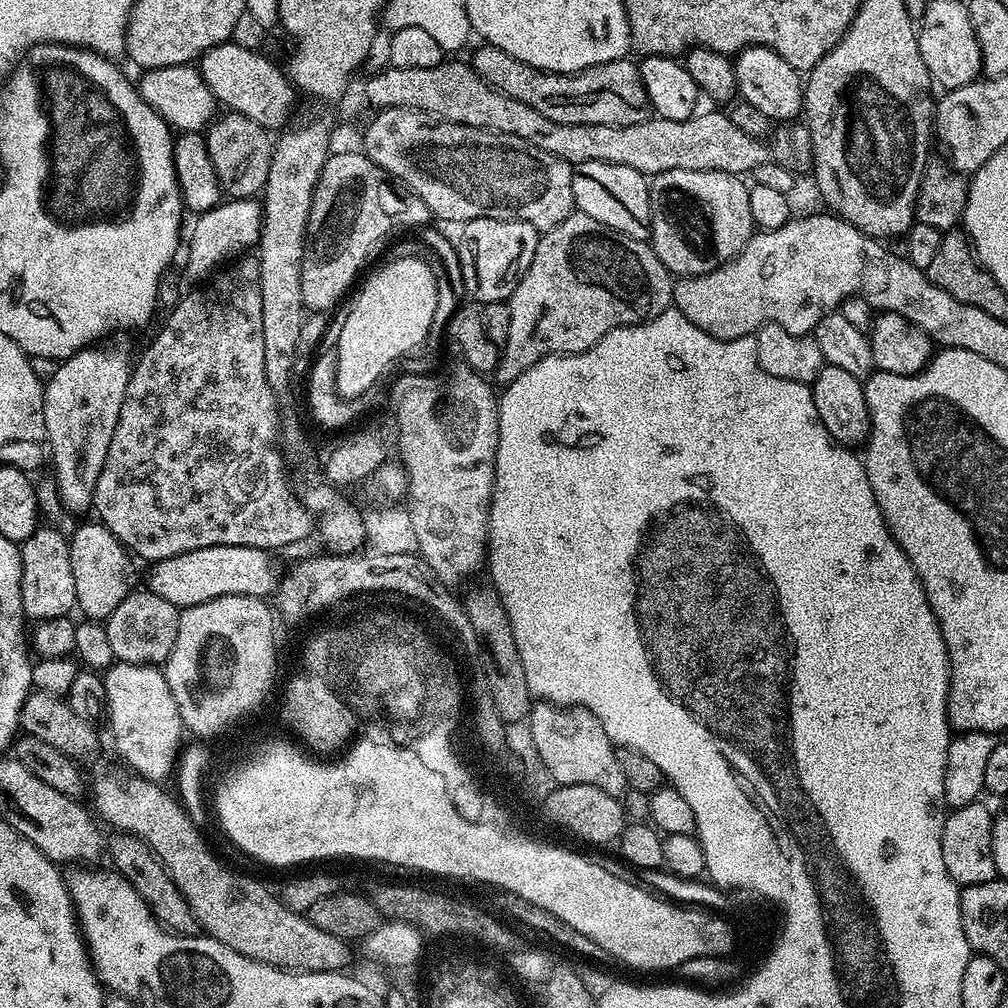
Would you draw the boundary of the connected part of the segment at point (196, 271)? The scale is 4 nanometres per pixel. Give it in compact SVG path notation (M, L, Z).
M254 198L227 199L218 207L201 213L192 228L188 256L186 258L186 272L194 280L203 281L208 274L213 275L226 263L237 259L243 248L252 249L259 243L261 226L263 224L263 207Z

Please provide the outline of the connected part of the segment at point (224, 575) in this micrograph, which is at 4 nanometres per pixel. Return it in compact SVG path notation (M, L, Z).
M206 546L202 550L190 550L174 558L155 561L146 588L181 610L223 596L268 598L278 588L276 564L268 556L271 555L265 549L250 546Z

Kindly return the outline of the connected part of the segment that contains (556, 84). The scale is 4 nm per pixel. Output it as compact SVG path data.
M481 43L470 63L481 78L490 87L505 92L510 98L518 98L518 102L526 102L526 106L538 110L545 118L552 119L553 122L563 124L589 124L590 126L634 126L638 122L649 119L650 105L646 86L640 77L639 67L635 63L631 64L631 59L611 60L598 66L583 68L581 72L543 72L541 68L530 66L526 62L518 62L506 50L498 50L493 44Z

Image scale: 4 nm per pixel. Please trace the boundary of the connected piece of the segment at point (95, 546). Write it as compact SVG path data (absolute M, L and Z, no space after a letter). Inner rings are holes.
M99 522L84 524L76 533L71 533L68 549L70 567L74 570L76 608L84 611L83 615L89 620L107 621L108 616L118 610L118 602L122 602L122 598L133 591L133 557L124 543L106 525Z

